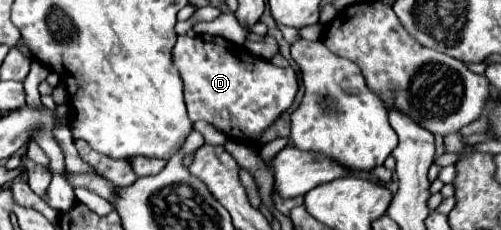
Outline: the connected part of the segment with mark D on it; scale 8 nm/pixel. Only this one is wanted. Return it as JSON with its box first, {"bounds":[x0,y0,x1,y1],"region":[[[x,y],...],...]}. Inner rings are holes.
{"bounds":[173,36,297,142],"region":[[[177,36],[173,62],[183,78],[189,118],[193,122],[205,120],[213,124],[231,140],[251,142],[259,138],[259,134],[293,104],[297,94],[297,78],[291,66],[273,66],[269,60],[259,60],[243,52],[243,46],[221,36]]]}

